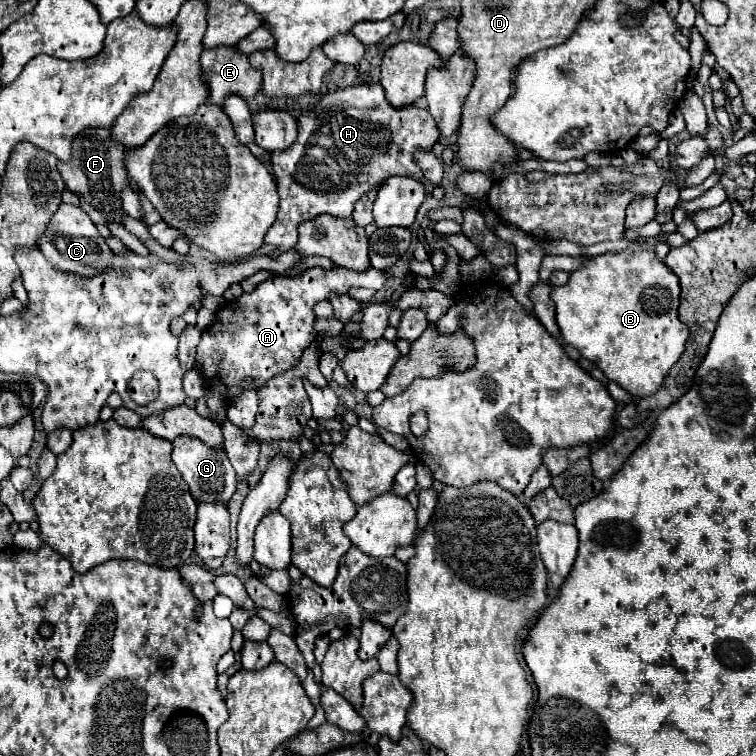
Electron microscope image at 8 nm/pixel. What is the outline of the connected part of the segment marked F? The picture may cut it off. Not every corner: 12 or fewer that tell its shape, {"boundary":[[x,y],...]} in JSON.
{"boundary":[[87,128],[57,162],[95,224],[121,222],[123,146]]}

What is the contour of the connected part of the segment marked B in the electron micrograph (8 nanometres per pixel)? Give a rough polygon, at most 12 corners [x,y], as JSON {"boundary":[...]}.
{"boundary":[[655,248],[589,256],[553,286],[561,340],[635,398],[685,350]]}

